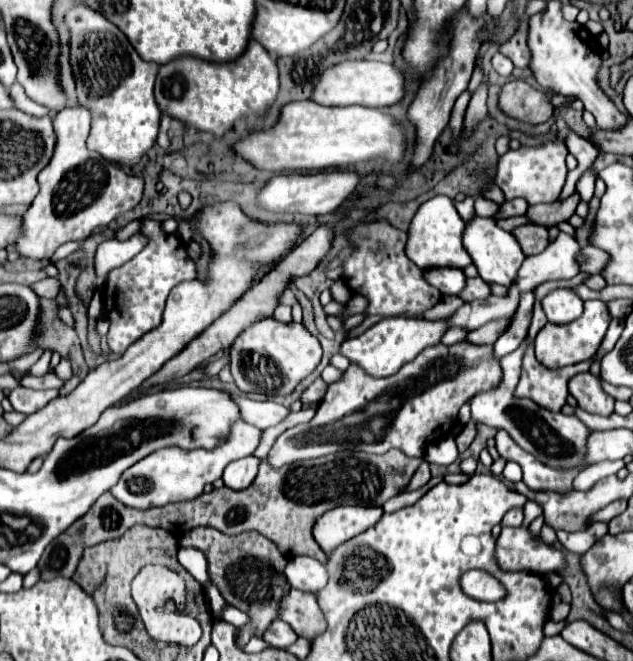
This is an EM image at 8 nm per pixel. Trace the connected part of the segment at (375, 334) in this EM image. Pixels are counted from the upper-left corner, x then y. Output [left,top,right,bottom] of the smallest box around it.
[340,318,448,378]

